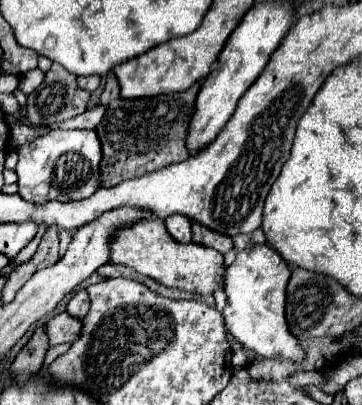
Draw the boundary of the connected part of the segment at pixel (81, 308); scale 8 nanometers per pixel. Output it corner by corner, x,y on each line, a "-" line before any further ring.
87,290
75,292
75,296
67,304
67,312
71,316
75,316
75,318
83,318
87,314
87,310
89,310
89,294
87,294

